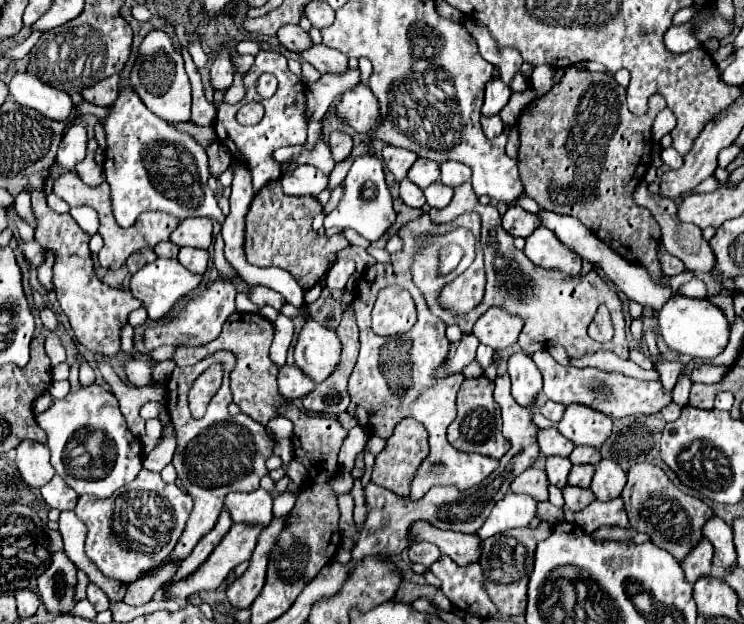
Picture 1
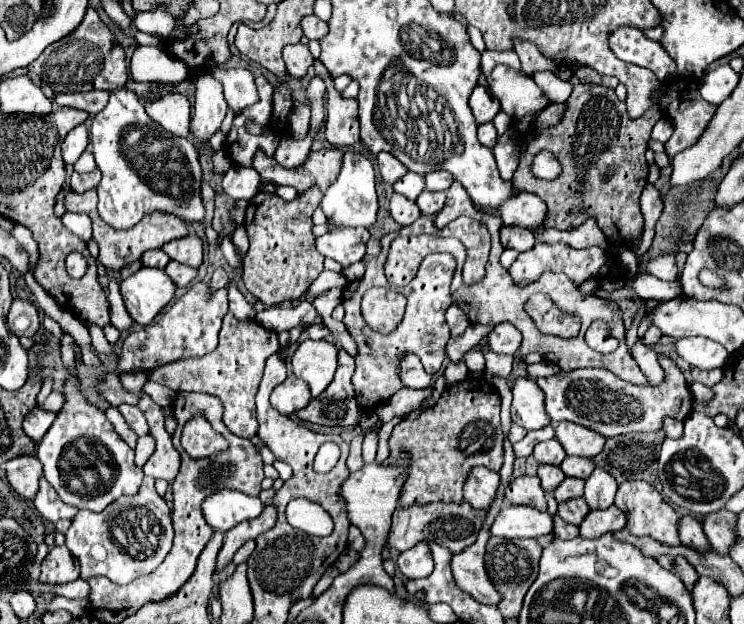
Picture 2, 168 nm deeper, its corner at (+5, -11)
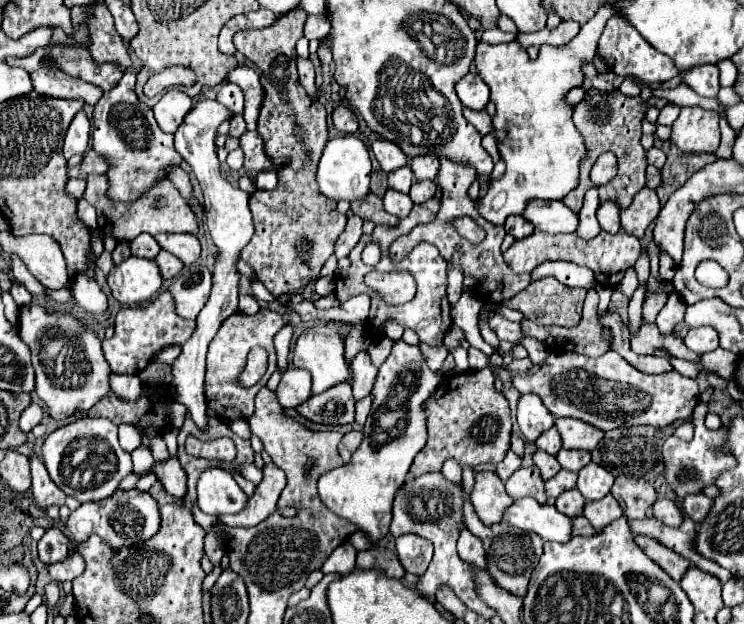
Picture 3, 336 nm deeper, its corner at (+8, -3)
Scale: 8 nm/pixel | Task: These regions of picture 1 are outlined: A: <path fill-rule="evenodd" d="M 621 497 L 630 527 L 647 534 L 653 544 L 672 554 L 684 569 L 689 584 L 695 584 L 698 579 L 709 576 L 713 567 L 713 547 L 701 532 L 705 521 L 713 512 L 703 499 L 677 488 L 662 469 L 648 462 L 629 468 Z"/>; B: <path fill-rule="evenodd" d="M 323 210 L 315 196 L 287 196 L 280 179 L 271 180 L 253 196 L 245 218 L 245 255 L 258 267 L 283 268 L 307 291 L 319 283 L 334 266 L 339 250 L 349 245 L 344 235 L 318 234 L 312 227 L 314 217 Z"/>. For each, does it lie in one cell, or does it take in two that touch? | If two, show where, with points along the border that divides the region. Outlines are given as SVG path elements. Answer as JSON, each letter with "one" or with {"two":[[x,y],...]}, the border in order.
{"A":{"two":[[702,536],[690,550],[679,563]]},"B":"one"}

